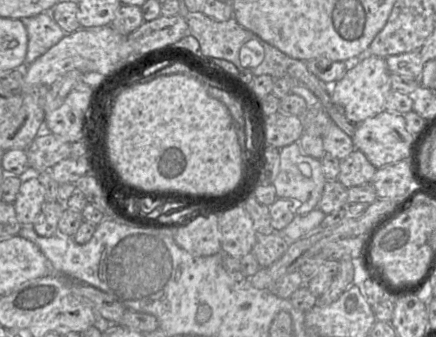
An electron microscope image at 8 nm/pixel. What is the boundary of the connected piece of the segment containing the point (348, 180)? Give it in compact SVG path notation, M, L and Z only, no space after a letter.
M355 149L349 156L341 160L337 180L345 187L351 188L370 183L376 171L377 168L365 154Z

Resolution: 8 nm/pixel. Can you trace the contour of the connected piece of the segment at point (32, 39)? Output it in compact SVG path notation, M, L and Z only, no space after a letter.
M50 12L21 19L28 35L24 68L60 41L67 33L56 23Z

